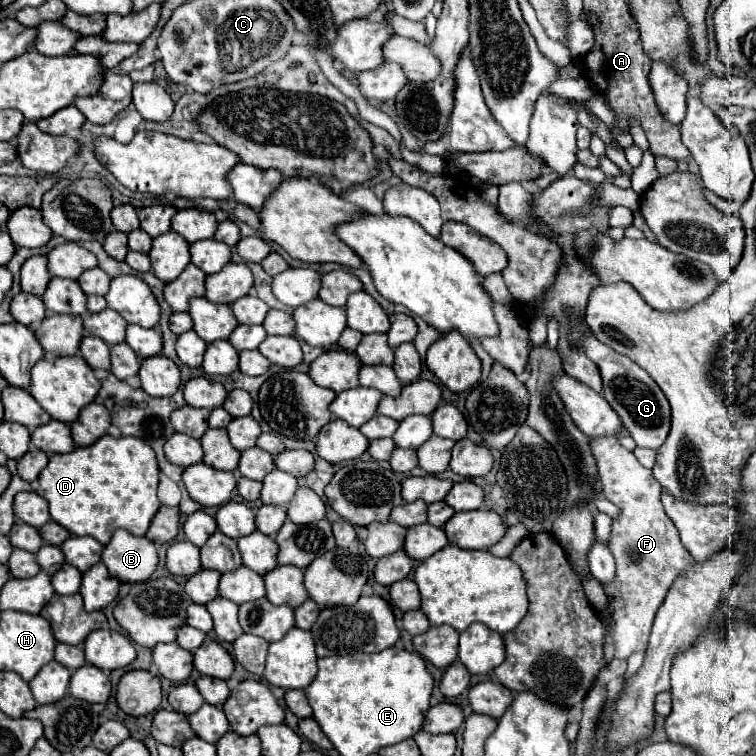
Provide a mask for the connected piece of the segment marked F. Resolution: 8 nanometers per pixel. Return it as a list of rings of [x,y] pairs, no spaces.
[[[591,439],[591,447],[599,463],[603,493],[611,503],[621,507],[621,517],[613,521],[609,543],[617,565],[617,579],[611,587],[605,587],[605,593],[609,597],[609,607],[613,607],[611,625],[615,657],[627,659],[635,651],[647,649],[657,609],[663,605],[675,579],[685,575],[695,559],[687,555],[675,525],[663,509],[663,489],[655,481],[651,469],[645,469],[631,451],[621,447],[617,439]]]

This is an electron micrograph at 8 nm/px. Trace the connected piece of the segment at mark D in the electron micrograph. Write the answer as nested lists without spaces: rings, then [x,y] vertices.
[[[103,435],[89,447],[75,447],[71,453],[51,455],[39,475],[37,493],[49,501],[51,519],[73,535],[89,535],[107,545],[115,529],[145,535],[157,509],[159,467],[155,451],[139,437]]]

